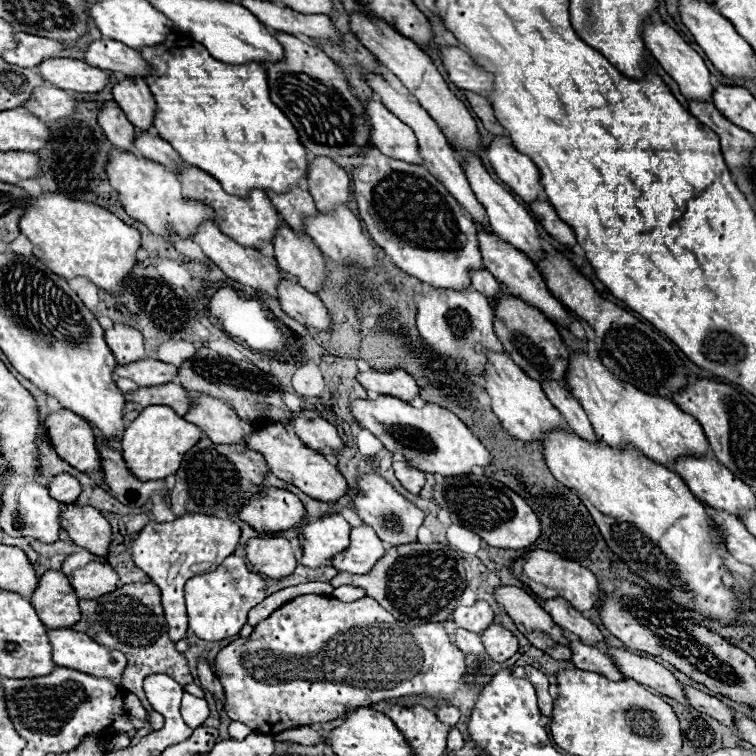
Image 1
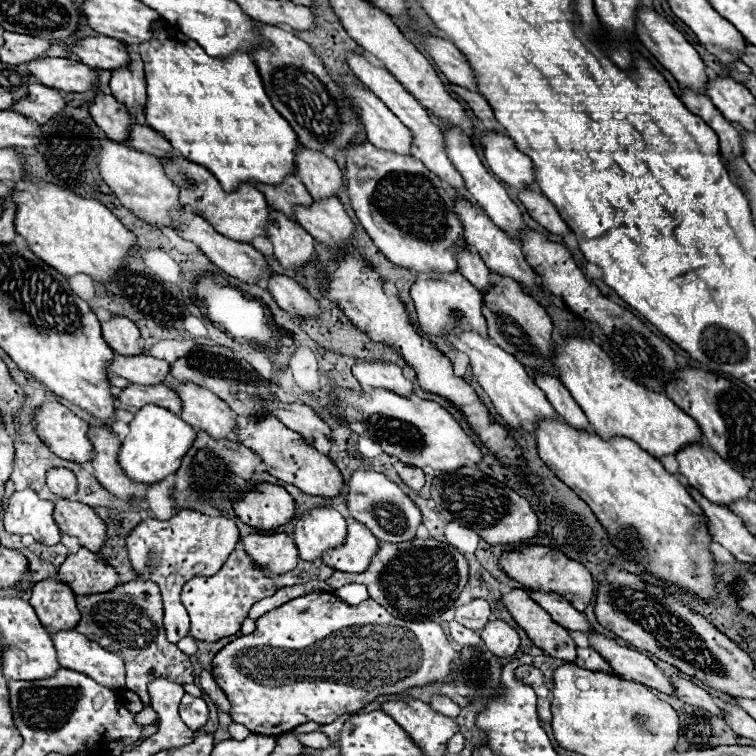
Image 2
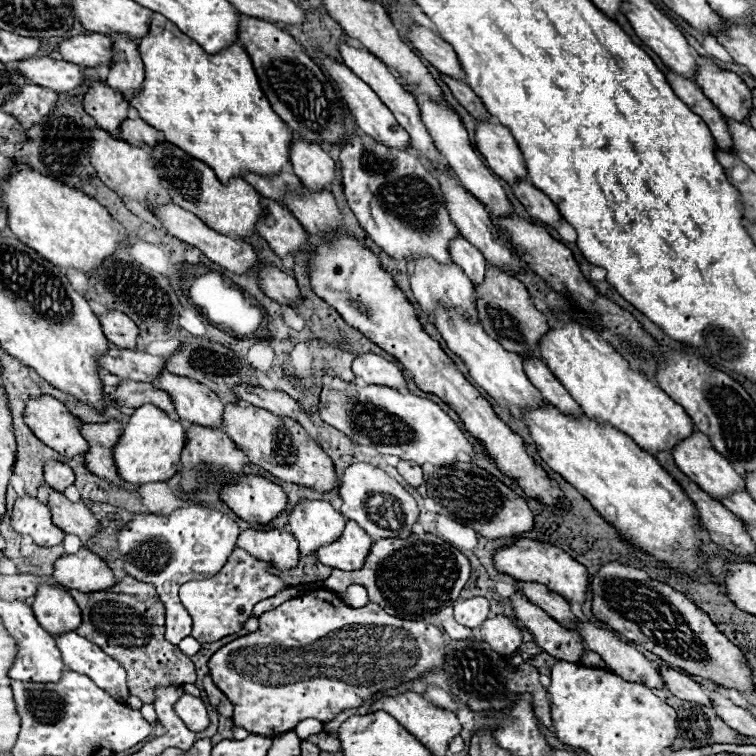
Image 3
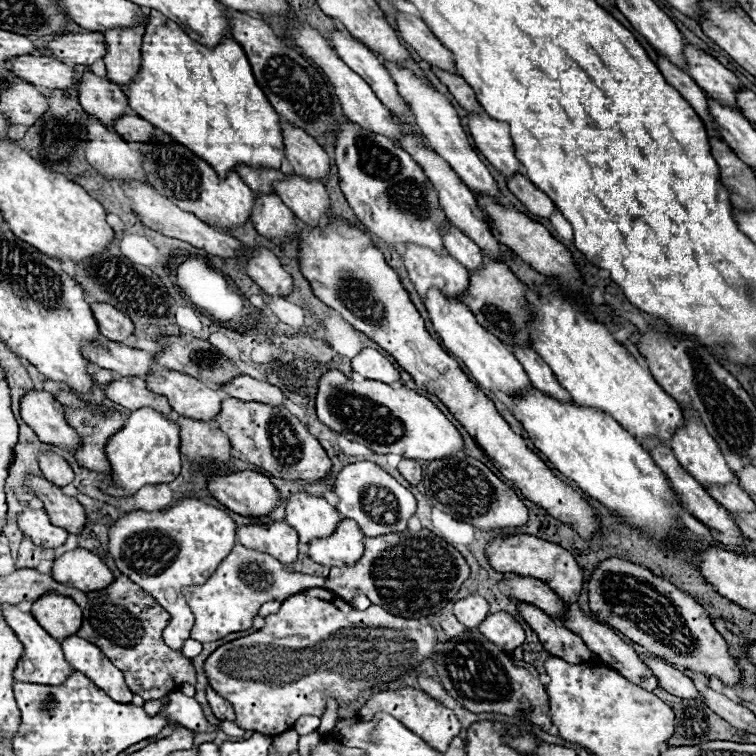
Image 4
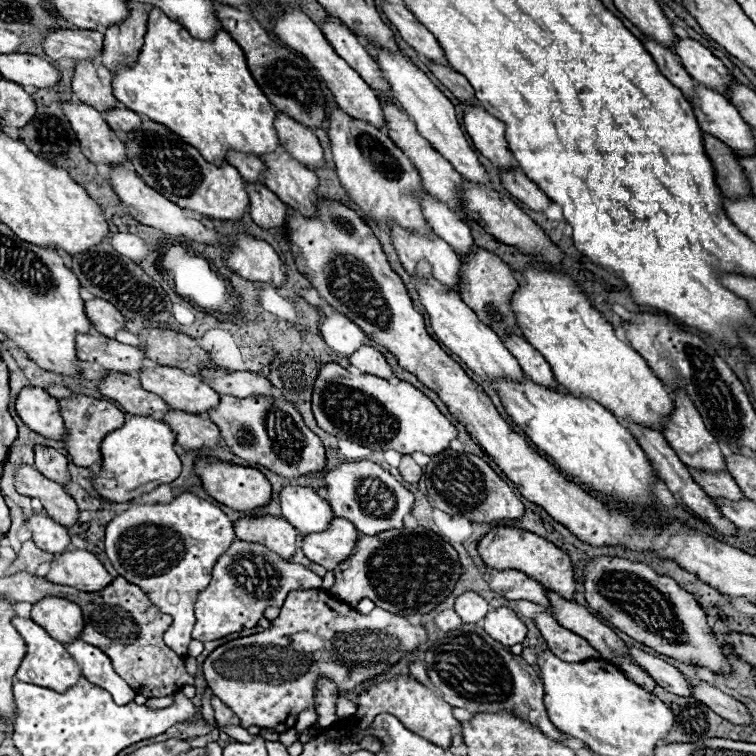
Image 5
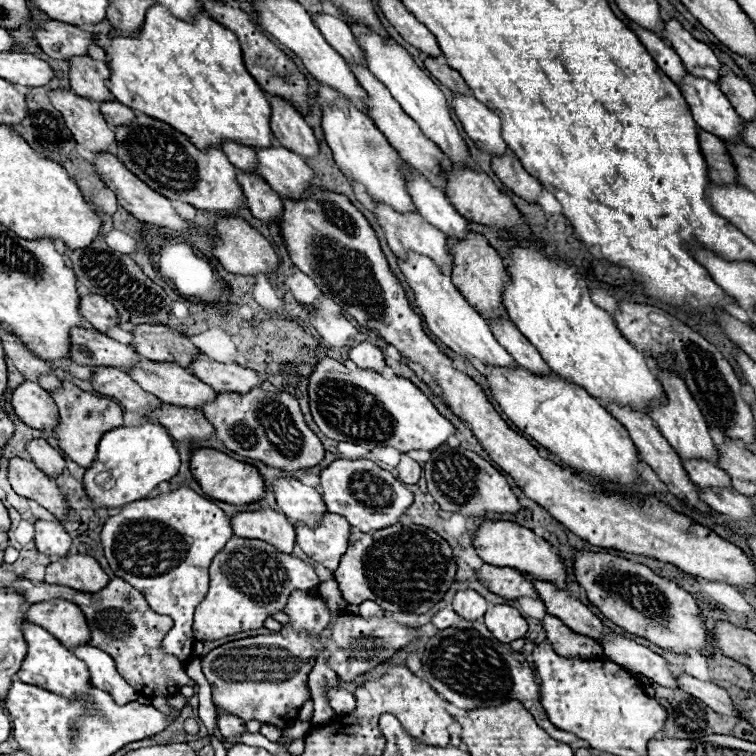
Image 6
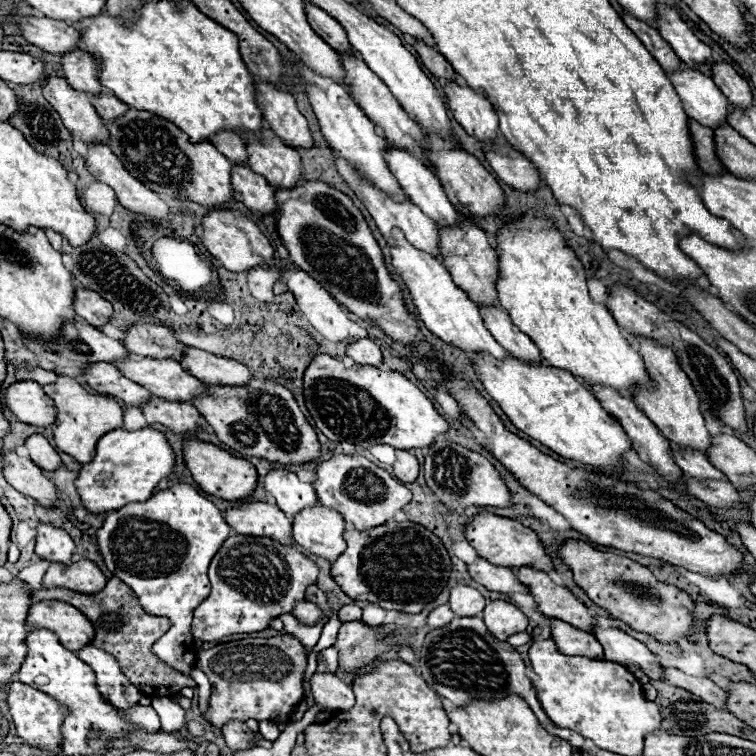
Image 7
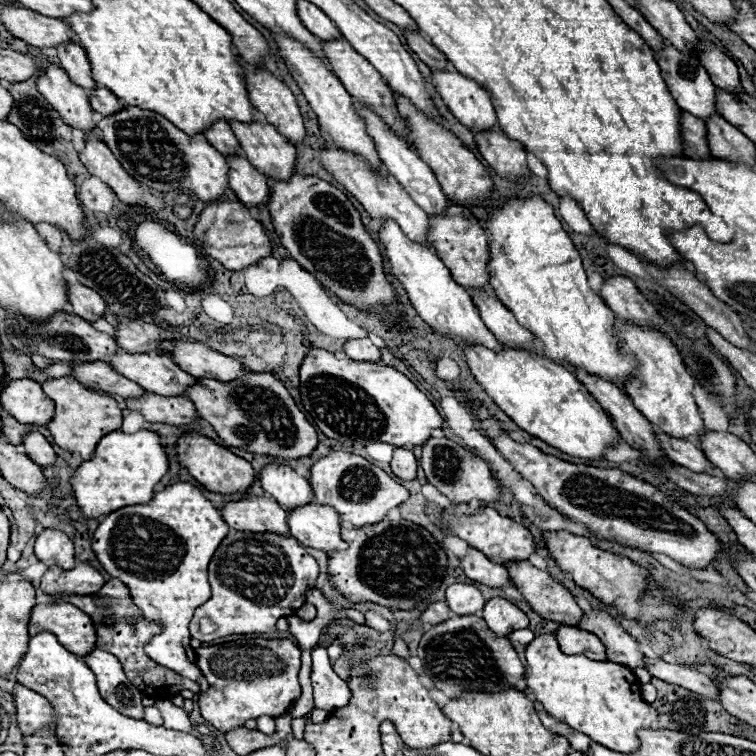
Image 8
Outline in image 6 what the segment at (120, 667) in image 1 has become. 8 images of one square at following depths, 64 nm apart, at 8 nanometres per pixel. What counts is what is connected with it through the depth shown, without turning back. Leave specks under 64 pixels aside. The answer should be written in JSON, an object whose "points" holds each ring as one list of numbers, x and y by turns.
{"points":[[88,644,78,646,72,652,88,664,88,670,92,674,92,686,108,692,116,704,124,706,138,698,138,692,116,672,116,664,110,654]]}

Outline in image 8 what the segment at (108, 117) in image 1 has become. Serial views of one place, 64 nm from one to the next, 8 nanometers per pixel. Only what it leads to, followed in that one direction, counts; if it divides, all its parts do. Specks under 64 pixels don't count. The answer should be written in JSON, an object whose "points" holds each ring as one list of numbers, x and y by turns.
{"points":[[76,42,56,46,60,66,70,74,70,78,86,90,96,88,96,82,90,78,90,62,86,52]]}

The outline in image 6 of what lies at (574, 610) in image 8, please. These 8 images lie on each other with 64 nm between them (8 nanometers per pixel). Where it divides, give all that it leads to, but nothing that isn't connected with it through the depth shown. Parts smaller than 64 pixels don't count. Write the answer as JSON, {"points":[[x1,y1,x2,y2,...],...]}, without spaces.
{"points":[[524,574,532,580,540,600,544,602,546,614,560,618,568,628,572,628,574,632,580,632,584,636,590,636,594,640,602,640,602,636,606,634,600,618,596,618,588,606,584,606,580,600,572,598,566,590,556,588,552,582,546,580,538,580,532,574]]}

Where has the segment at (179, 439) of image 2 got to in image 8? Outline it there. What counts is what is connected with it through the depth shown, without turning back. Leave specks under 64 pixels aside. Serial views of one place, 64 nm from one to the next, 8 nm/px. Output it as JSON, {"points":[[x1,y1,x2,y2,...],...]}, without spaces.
{"points":[[140,430,136,434,110,432,94,452,92,460,82,462,70,476,70,488,80,512,86,518,100,518,124,506,146,504,154,496,154,486,168,472,168,458,158,434]]}

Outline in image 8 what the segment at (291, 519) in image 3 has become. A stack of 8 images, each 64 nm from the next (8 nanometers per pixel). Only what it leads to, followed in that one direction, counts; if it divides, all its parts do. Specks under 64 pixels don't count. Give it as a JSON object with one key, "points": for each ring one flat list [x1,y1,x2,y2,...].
{"points":[[268,462,260,474,262,488,274,496,286,510,312,502,312,488,306,478,298,476,290,466]]}

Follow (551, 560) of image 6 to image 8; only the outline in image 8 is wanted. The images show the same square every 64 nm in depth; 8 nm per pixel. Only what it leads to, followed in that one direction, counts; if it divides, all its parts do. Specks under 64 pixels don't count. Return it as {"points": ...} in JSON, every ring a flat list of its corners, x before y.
{"points":[[458,504,458,506,446,508,442,512,442,524,446,524,446,528,454,536,466,540,472,548,486,554,492,562,504,564,504,562,512,562,512,560,524,560,536,550,532,534,522,524,514,522,512,518,500,516,494,508,478,508,478,510,474,510,474,514,470,514,468,510,470,510,468,504]]}

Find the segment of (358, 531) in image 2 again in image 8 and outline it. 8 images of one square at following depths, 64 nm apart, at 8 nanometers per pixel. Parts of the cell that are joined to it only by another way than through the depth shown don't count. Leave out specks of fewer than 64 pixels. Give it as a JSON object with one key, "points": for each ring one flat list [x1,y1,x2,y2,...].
{"points":[[304,504,290,510,288,526,290,534,304,546,322,552,348,548,348,544,340,538,340,518,336,516,336,510,324,508,322,504]]}

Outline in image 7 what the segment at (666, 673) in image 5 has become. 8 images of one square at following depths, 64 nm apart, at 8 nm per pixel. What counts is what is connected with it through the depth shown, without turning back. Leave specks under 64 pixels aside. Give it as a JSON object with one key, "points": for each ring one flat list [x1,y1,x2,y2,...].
{"points":[[596,624,596,628,592,632,600,640,600,644,604,646,604,658,606,660,620,662,630,670,642,670,652,680,662,680,660,662,642,642,634,640,626,632,612,628,612,626,604,628,602,624]]}

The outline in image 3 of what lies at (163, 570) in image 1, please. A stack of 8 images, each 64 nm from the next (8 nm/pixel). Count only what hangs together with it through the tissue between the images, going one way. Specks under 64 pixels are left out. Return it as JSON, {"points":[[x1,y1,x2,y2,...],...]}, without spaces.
{"points":[[182,506,168,516,136,514,118,530,118,550,126,574,144,584,152,584,168,612,164,636,170,644,178,646,182,638,190,636,192,628,192,618,184,604,180,604,178,588,186,582,204,580,216,574,232,554,238,534,240,528,230,516,204,506]]}

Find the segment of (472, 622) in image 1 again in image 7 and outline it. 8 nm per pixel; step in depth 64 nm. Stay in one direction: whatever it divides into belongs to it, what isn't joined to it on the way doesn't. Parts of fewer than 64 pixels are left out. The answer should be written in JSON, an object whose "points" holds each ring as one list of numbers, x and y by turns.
{"points":[[454,586,450,590,450,608,458,616,476,616,484,610,484,596,472,586]]}

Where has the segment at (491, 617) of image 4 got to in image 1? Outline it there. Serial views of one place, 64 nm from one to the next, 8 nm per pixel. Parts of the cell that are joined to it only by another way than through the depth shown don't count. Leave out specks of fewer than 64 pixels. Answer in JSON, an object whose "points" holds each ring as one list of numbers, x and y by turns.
{"points":[[490,624,482,632,482,642,494,662,506,662,518,652,518,638,500,624]]}

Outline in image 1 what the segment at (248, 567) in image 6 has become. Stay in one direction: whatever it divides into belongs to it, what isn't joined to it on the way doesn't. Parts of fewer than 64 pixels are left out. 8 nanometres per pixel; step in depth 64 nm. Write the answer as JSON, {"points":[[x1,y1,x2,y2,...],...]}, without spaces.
{"points":[[232,554,214,572,194,576,186,582,184,598,188,610,188,624,198,638,216,642,238,634,238,630,246,624,248,610,268,596,264,576,258,572,250,572,246,562,246,556]]}

